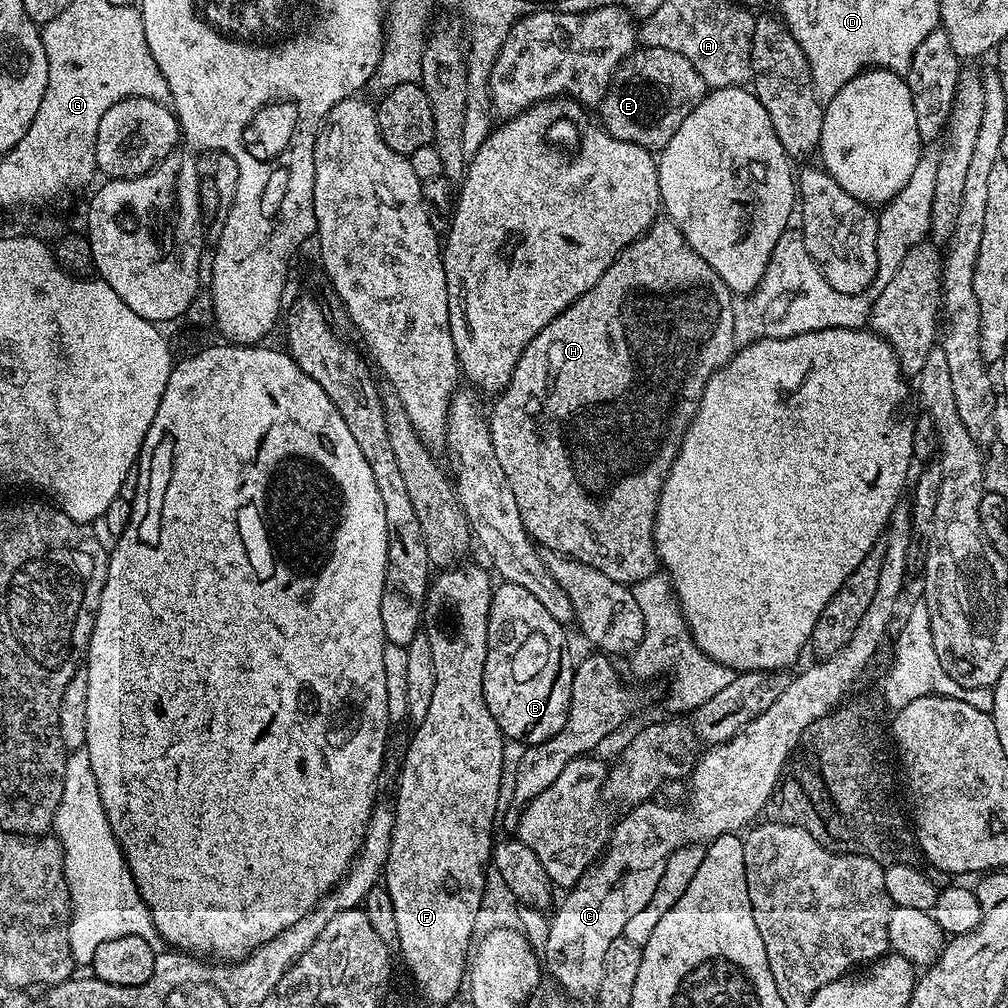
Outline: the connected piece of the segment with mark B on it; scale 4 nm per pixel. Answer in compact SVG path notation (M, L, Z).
M500 582L492 589L490 614L488 615L488 649L486 650L486 670L482 678L482 690L486 698L486 706L490 714L494 714L494 722L504 732L509 741L521 740L521 745L546 742L562 726L570 710L570 694L572 693L573 661L568 661L564 653L565 625L560 624L530 590L517 584Z

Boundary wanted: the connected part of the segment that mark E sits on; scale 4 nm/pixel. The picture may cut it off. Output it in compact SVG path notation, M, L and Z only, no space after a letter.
M637 47L616 68L603 98L600 99L599 123L605 132L622 142L634 142L649 152L659 153L674 138L674 130L682 126L682 118L702 102L706 94L704 79L674 50Z

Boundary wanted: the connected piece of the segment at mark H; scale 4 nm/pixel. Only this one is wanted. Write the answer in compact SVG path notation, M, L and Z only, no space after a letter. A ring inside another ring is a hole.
M660 218L643 236L620 251L606 274L602 274L602 278L598 278L598 282L594 282L594 286L586 290L586 294L579 296L566 311L558 314L558 318L550 321L529 342L526 350L522 350L510 382L493 399L496 401L492 404L492 413L487 413L486 419L488 433L494 442L494 454L498 454L498 466L502 466L502 474L506 474L510 490L514 490L518 514L522 514L528 535L541 549L569 556L586 566L594 566L594 570L602 570L606 578L614 578L614 582L619 584L631 586L657 575L654 522L658 498L664 479L680 452L680 443L684 441L688 427L696 419L696 409L704 394L706 382L734 355L737 342L734 338L733 303L733 292L726 286L726 282L722 282L722 278L718 278L710 262L706 262L706 258L699 256L684 241L684 235L672 225L671 220Z

